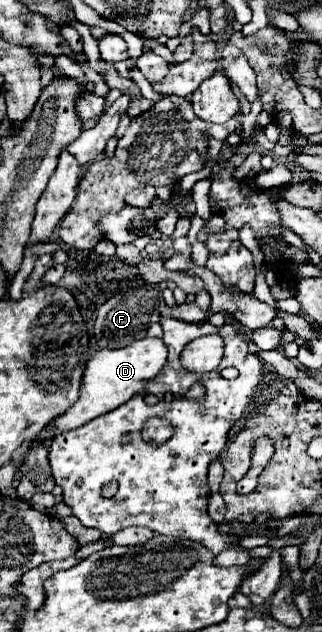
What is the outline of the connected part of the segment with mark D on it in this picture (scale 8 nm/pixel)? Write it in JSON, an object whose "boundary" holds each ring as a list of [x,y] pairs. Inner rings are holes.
{"boundary":[[[146,336],[120,350],[98,350],[86,364],[80,398],[68,412],[64,412],[62,416],[58,416],[54,420],[56,428],[60,428],[60,430],[80,428],[80,426],[88,424],[90,420],[112,412],[114,408],[128,402],[132,396],[144,392],[146,384],[154,376],[158,376],[158,372],[162,370],[164,364],[166,364],[166,346],[160,338]]]}

